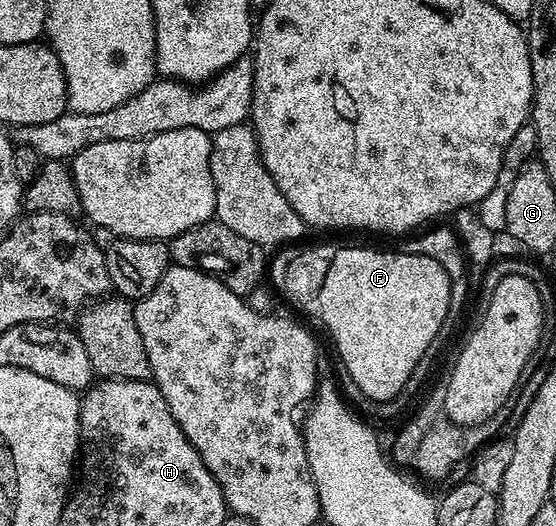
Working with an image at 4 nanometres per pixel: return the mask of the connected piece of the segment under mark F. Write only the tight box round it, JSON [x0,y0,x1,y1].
[323,246,454,403]

